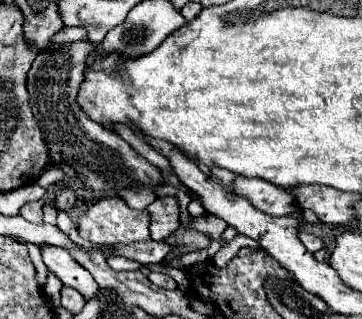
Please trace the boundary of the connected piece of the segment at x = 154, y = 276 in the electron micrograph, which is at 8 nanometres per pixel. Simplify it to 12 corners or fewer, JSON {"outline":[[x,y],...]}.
{"outline":[[151,271],[147,277],[157,287],[177,289],[175,279],[167,273]]}

